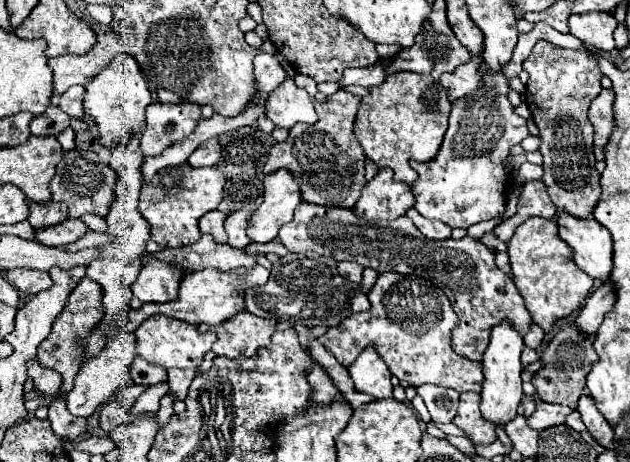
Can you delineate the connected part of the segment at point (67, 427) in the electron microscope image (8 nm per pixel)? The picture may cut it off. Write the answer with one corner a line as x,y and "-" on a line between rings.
56,399
54,403
50,403
50,415
48,421
54,429
54,433
70,443
76,443
88,429
86,429
86,419
74,417
70,415
70,411
66,409
66,403
62,399

